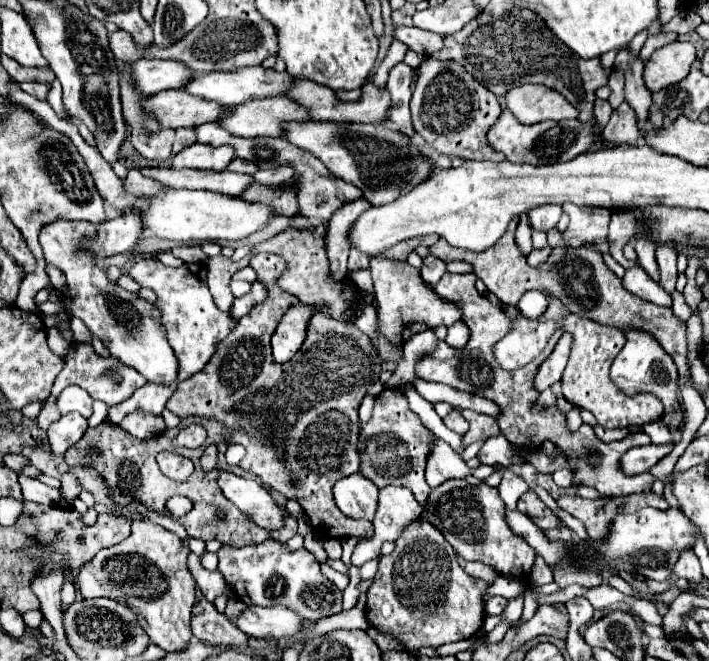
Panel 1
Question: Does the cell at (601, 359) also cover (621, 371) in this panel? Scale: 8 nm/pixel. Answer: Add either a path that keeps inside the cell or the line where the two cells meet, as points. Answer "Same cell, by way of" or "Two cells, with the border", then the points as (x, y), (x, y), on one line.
Two cells, with the border (623, 331), (626, 343), (612, 364), (610, 372), (611, 381), (614, 381), (614, 384), (628, 396), (650, 393), (659, 398), (665, 406), (662, 419)

